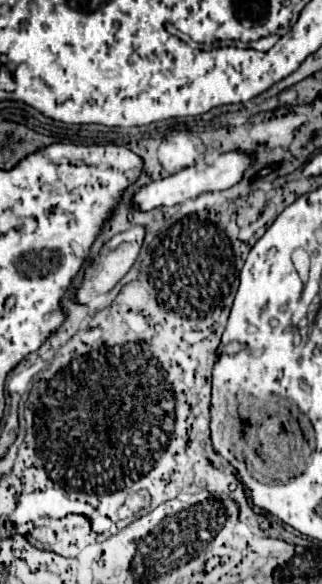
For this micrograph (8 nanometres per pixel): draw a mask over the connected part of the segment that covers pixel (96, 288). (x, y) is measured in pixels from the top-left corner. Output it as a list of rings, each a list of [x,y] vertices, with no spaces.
[[[133,226],[127,232],[115,234],[111,240],[107,240],[99,256],[85,270],[73,300],[77,304],[89,304],[95,296],[107,294],[133,266],[143,236],[145,230],[141,226]]]

